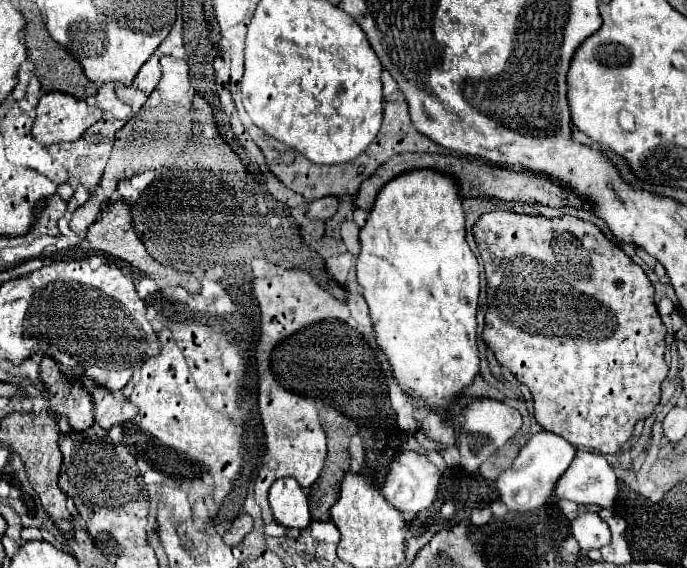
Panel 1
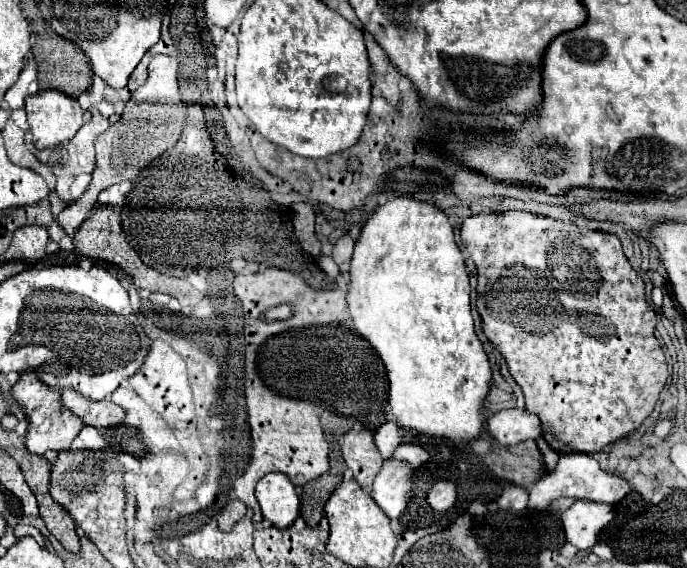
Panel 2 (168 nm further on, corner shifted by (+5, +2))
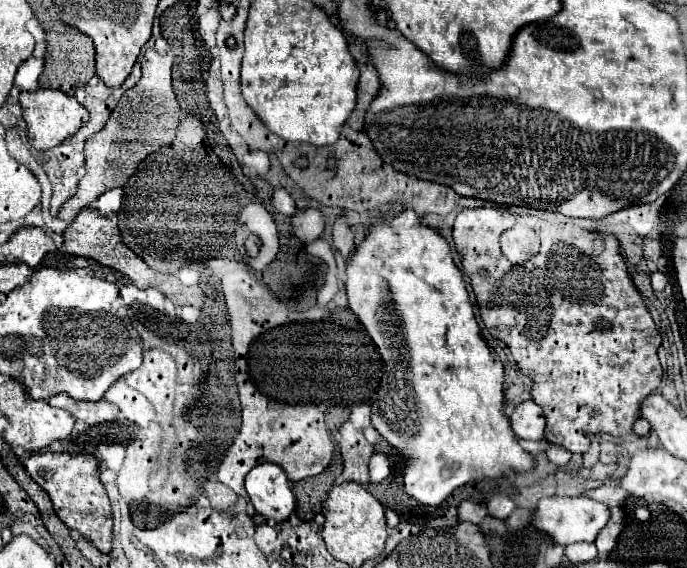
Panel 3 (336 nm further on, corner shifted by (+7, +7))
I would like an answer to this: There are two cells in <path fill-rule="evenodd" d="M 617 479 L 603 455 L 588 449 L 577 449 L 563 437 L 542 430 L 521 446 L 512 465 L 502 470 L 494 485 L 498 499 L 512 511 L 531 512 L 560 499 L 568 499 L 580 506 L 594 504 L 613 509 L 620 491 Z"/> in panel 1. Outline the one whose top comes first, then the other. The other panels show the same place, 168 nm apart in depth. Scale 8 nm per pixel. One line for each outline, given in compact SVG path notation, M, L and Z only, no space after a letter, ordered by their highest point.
M545 430L536 432L518 450L512 465L502 470L502 473L496 478L494 485L498 499L509 510L517 512L531 512L539 510L545 504L553 503L557 481L573 462L576 450L577 448L571 443L555 433Z
M577 449L573 462L557 481L553 501L568 499L578 503L580 506L582 504L594 504L601 506L601 508L613 509L618 498L618 491L620 491L617 479L616 474L611 469L611 465L605 461L603 455L588 449Z

